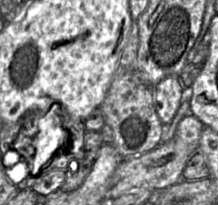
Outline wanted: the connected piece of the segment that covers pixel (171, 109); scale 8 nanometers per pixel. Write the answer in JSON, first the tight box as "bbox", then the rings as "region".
{"bbox":[154,75,182,124],"region":[[[170,75],[154,86],[154,100],[157,115],[163,124],[170,124],[180,105],[182,85],[179,75]]]}

